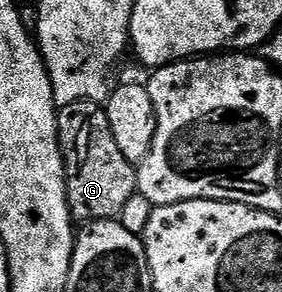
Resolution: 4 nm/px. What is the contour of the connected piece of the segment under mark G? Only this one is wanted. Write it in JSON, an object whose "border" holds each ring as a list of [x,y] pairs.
{"border":[[[91,101],[60,109],[59,143],[67,165],[67,199],[72,219],[79,224],[118,219],[125,204],[137,193],[139,176],[136,163],[125,160],[121,148],[117,148],[117,140],[113,140],[106,109]]]}

